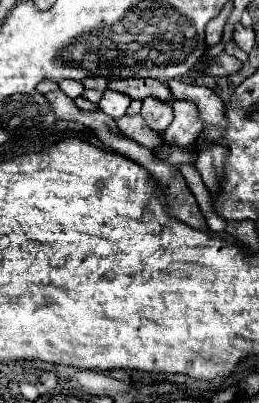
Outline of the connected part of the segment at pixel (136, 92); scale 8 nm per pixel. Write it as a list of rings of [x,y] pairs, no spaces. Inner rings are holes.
[[[116,79],[108,84],[108,89],[124,94],[127,94],[128,90],[128,96],[132,100],[146,99],[146,97],[158,97],[162,101],[174,99],[170,89],[164,83],[160,83],[158,79]]]

